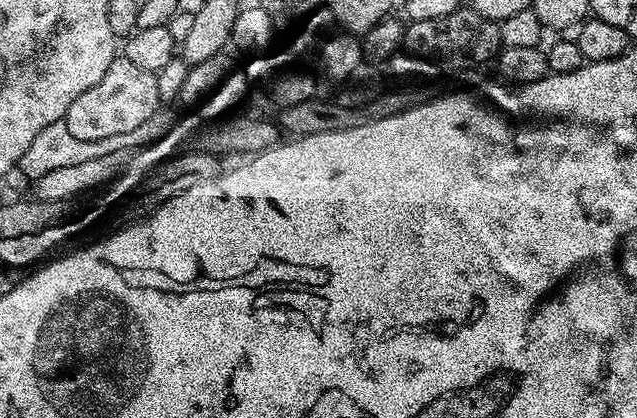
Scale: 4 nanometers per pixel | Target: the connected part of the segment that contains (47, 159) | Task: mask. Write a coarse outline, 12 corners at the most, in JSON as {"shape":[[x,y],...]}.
{"shape":[[168,109],[125,137],[77,139],[50,123],[26,147],[18,173],[29,179],[95,159],[125,144],[142,147],[177,124]]}

